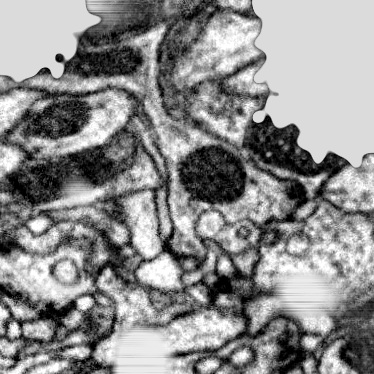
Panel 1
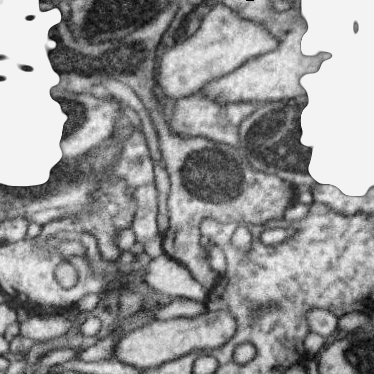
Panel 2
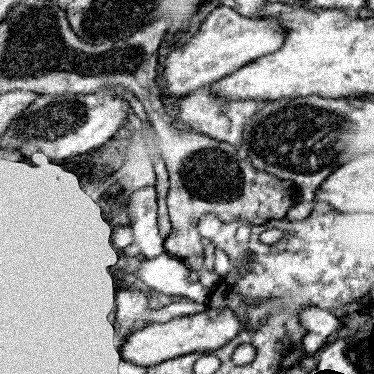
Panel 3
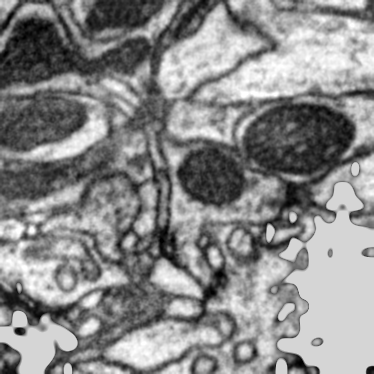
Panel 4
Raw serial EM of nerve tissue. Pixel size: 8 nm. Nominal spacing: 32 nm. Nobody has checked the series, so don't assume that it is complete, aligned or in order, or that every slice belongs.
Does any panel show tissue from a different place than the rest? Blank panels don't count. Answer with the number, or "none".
none

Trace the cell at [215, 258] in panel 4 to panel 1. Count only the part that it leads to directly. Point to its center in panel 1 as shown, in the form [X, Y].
[225, 268]

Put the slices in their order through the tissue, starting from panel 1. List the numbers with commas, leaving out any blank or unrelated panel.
1, 3, 2, 4

